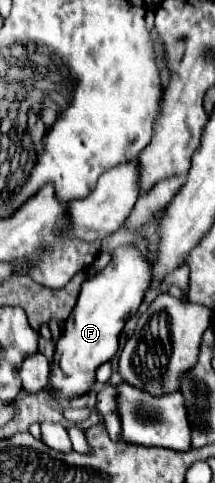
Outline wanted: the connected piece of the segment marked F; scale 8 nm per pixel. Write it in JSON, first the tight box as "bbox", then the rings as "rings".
{"bbox":[49,244,149,400],"rings":[[[145,244],[139,246],[121,246],[113,252],[113,260],[111,264],[101,270],[97,276],[93,276],[91,280],[85,280],[79,292],[79,300],[71,312],[71,316],[65,320],[63,330],[59,340],[55,342],[55,354],[53,354],[53,362],[51,362],[51,374],[49,374],[49,382],[51,382],[51,396],[55,400],[73,400],[79,398],[87,392],[93,390],[95,386],[95,370],[111,360],[117,350],[119,350],[119,334],[125,326],[125,318],[131,318],[145,294],[145,286],[149,286],[149,262],[145,258]]]}

